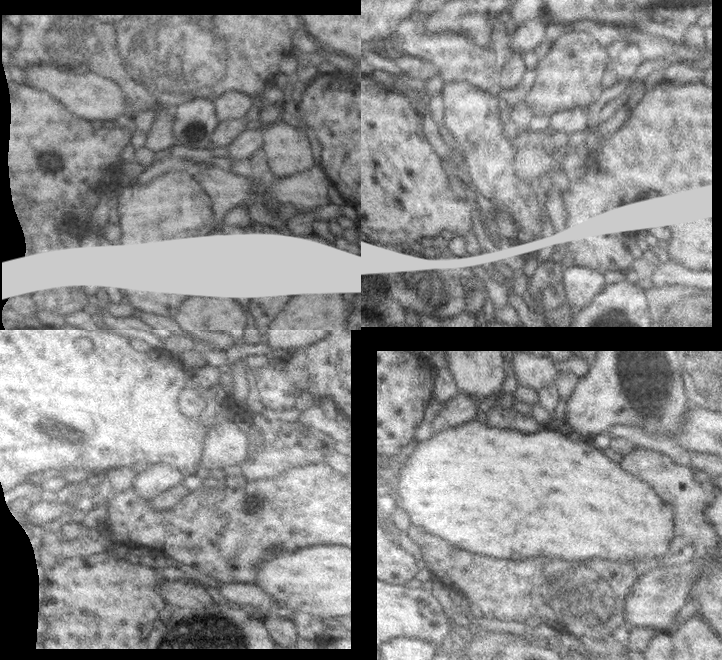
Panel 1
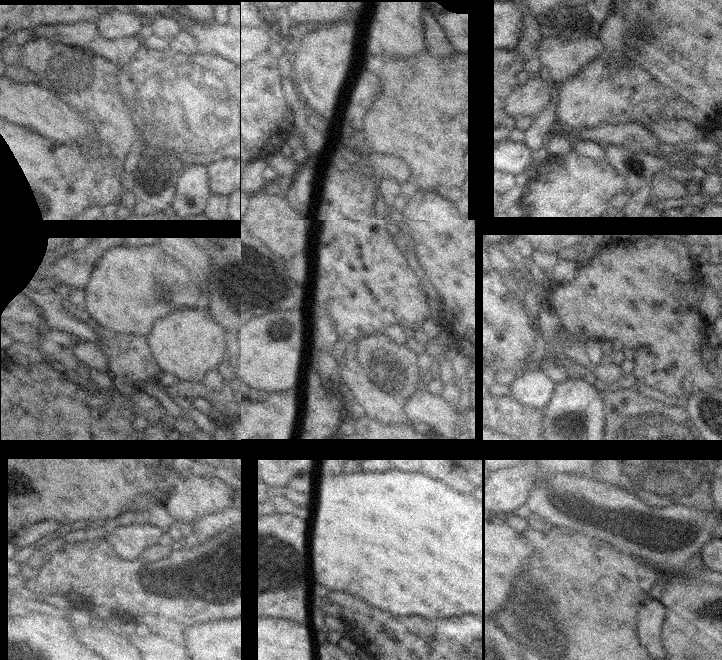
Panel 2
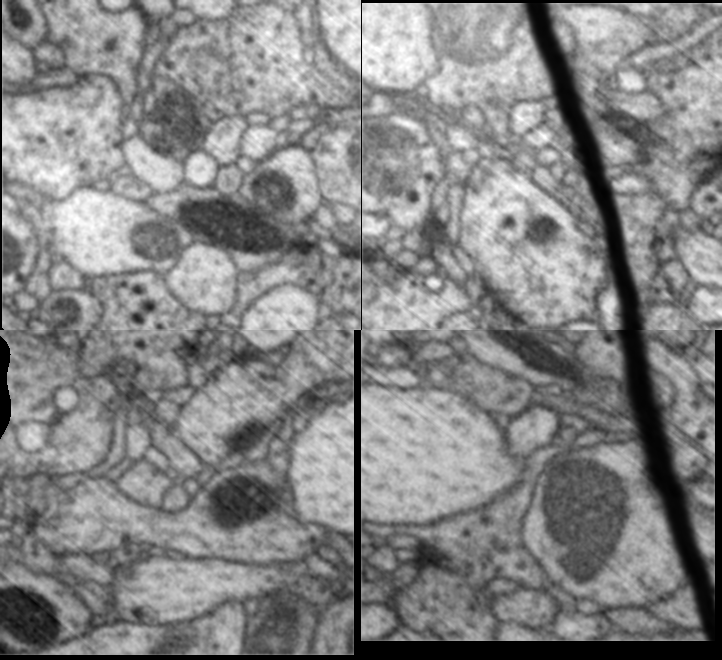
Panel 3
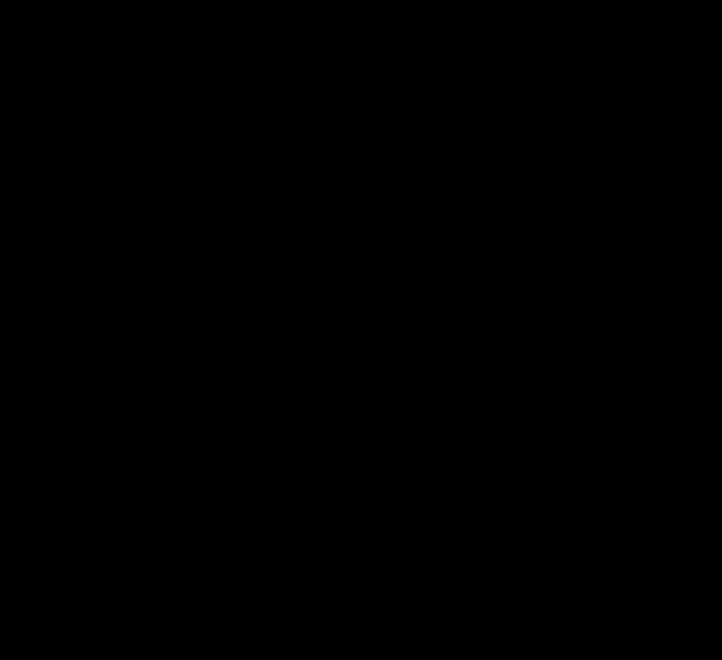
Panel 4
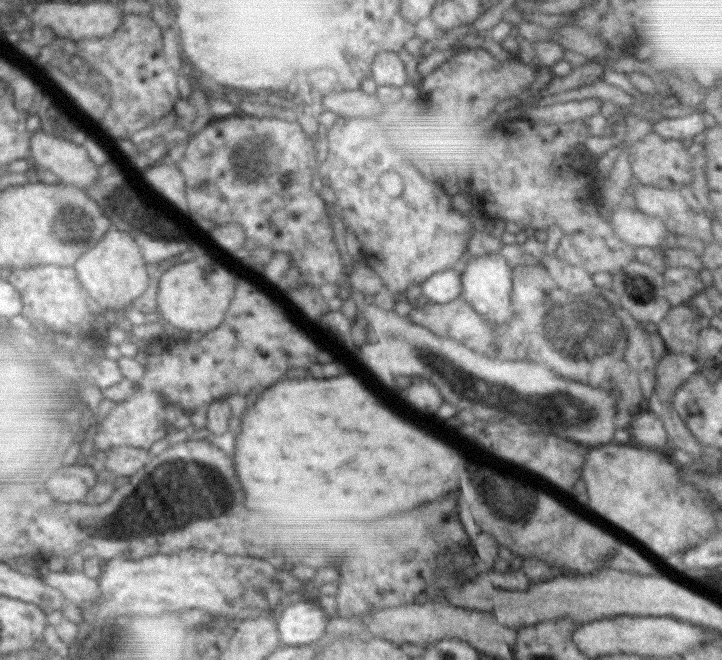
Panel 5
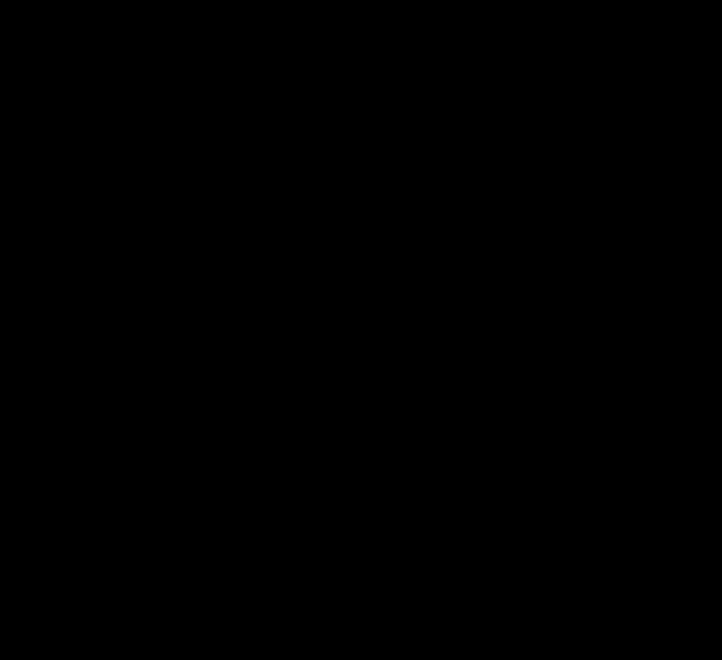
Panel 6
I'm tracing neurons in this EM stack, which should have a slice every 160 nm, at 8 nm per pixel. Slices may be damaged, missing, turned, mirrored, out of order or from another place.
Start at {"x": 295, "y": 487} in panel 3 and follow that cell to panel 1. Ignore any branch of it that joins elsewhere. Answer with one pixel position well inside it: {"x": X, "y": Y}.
{"x": 514, "y": 497}

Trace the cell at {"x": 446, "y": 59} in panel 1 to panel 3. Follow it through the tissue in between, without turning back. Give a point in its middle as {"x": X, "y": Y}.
{"x": 513, "y": 61}

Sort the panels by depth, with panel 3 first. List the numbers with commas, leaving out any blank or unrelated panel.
3, 5, 2, 1

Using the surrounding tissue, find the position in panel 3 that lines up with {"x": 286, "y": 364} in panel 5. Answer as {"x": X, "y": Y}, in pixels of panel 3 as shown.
{"x": 365, "y": 373}

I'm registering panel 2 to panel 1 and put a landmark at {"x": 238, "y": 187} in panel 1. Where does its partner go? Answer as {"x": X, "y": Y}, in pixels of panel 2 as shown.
{"x": 228, "y": 276}

